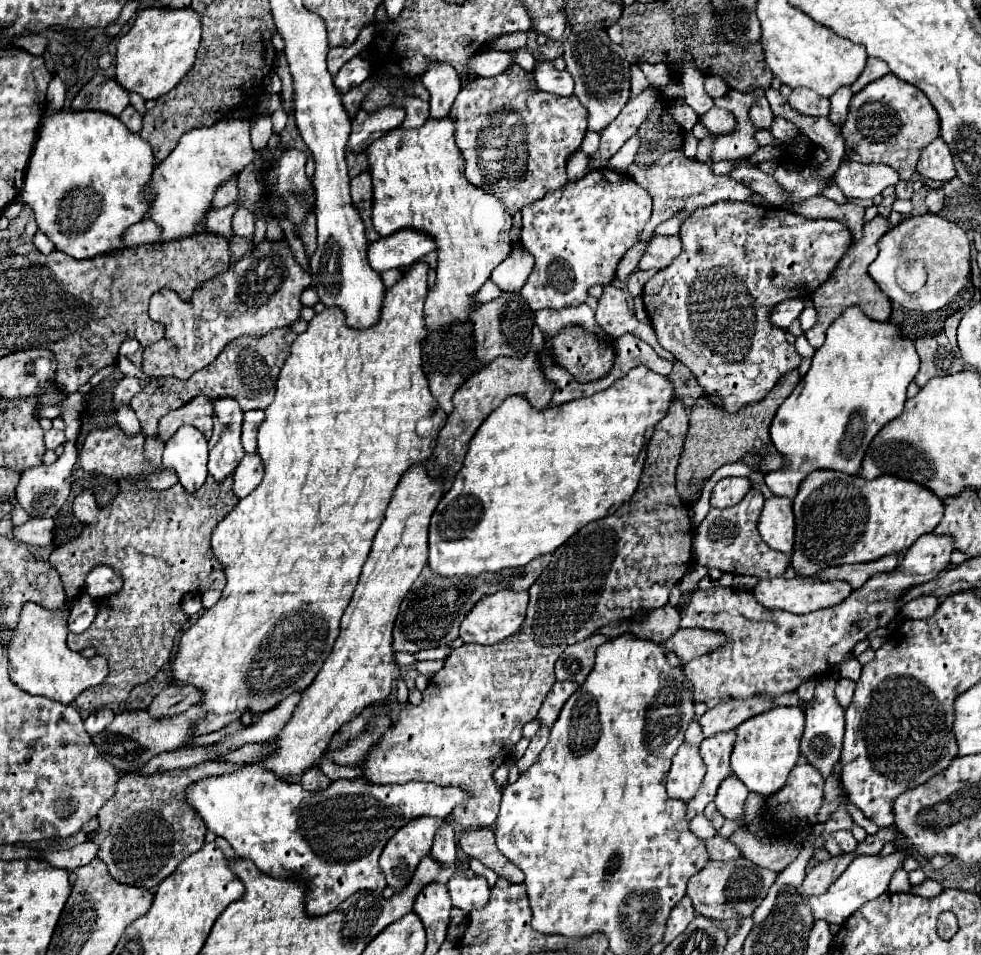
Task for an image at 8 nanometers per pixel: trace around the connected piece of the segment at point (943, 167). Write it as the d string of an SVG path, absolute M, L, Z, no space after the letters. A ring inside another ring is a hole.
M936 137L930 145L926 145L922 149L922 155L918 161L918 173L924 179L942 181L942 183L950 181L956 175L954 163L952 163L952 153L940 137Z

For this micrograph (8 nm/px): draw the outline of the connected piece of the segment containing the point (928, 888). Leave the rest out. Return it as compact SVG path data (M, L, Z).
M926 879L920 885L910 885L910 891L916 893L916 895L922 895L922 897L934 897L934 895L938 895L942 891L942 887L936 881Z

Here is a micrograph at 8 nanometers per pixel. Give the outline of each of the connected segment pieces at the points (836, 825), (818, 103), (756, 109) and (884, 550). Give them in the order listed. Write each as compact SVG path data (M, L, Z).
M840 807L838 811L834 811L834 813L832 813L832 817L828 819L828 823L826 823L826 827L824 827L824 829L828 829L830 833L832 833L832 831L838 831L838 829L846 829L846 831L850 831L850 829L852 829L852 825L854 825L852 817L846 813L846 809L844 809L844 807Z
M804 87L792 89L792 95L788 97L788 103L796 111L800 111L804 115L812 115L812 117L822 117L822 115L826 117L828 111L830 111L830 103L828 103L826 97L820 97L814 91L804 89Z
M760 99L758 103L752 105L752 109L750 109L750 119L752 119L752 123L754 123L756 129L760 129L760 131L762 131L762 129L764 129L764 131L770 131L772 123L774 123L774 113L772 113L770 105L766 103L766 99Z
M814 471L794 497L796 543L792 567L814 575L824 567L868 563L906 551L920 535L934 531L944 515L944 501L914 481L882 475L872 481L840 471Z

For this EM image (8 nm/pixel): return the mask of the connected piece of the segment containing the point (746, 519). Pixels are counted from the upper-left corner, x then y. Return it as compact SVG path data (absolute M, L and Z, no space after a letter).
M752 487L738 505L728 509L710 509L692 539L692 553L696 565L706 565L710 569L720 569L732 575L752 575L758 579L782 575L786 565L790 563L790 557L770 549L762 541L758 533L758 513L762 513L762 505L764 495Z

